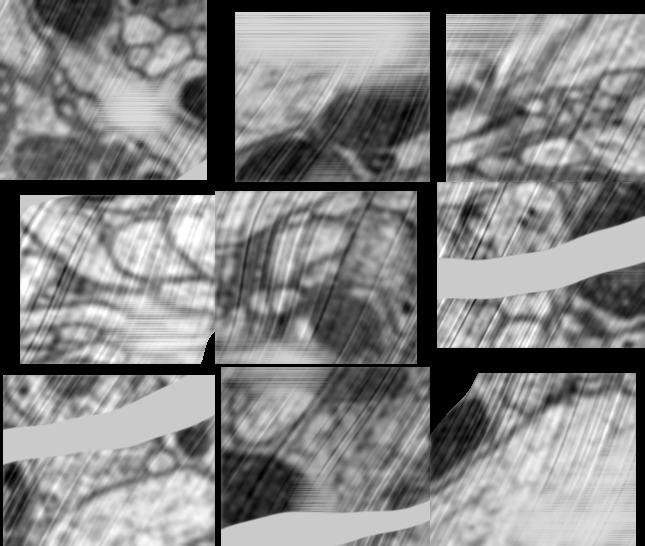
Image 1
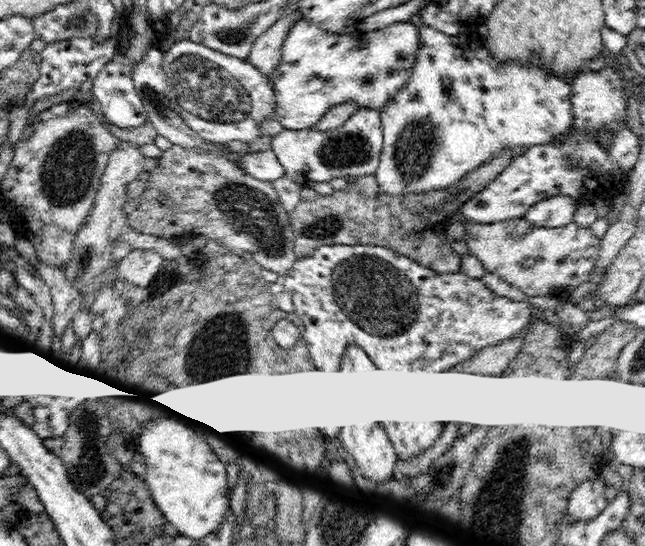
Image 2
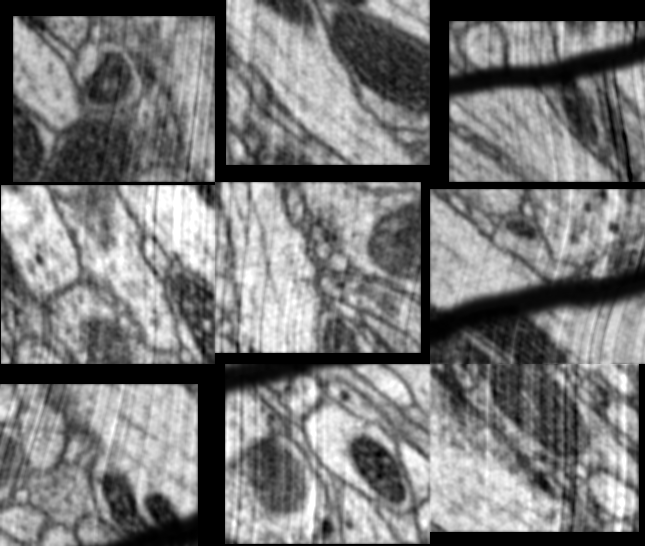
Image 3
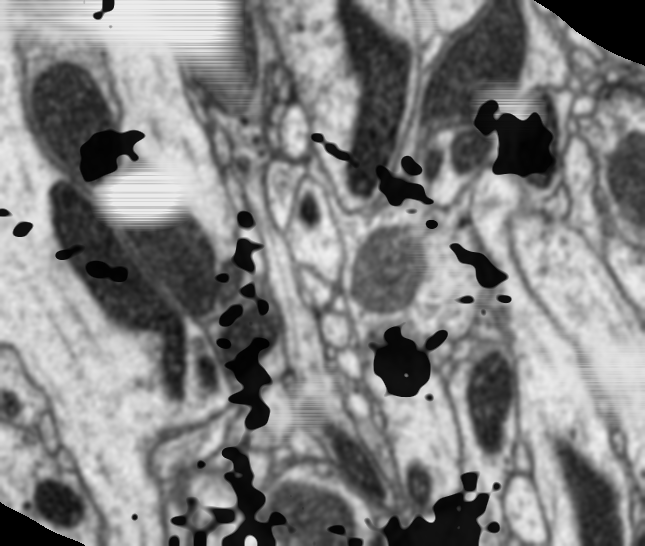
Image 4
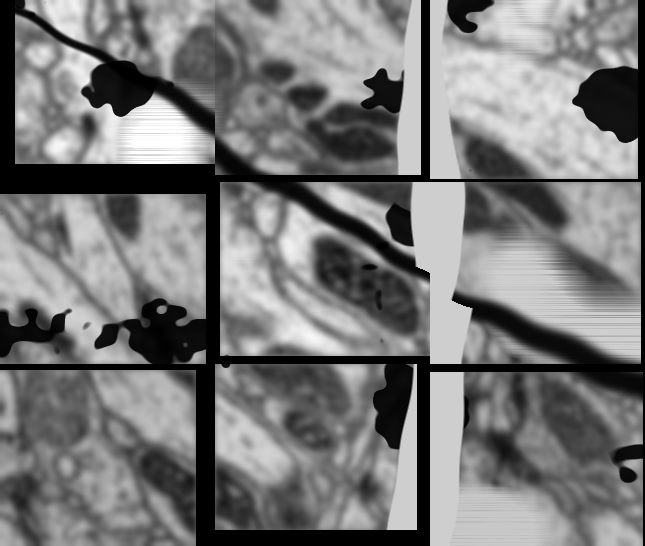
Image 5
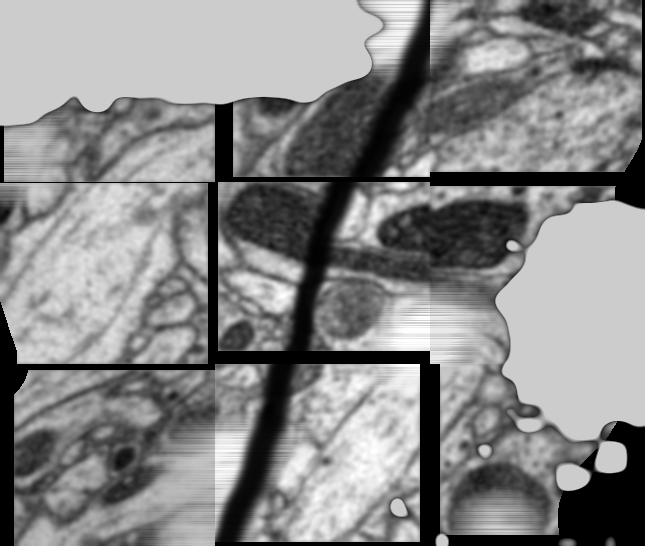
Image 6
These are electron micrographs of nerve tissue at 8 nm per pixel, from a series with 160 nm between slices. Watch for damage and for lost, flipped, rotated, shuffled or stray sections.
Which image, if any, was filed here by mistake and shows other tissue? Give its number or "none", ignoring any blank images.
2

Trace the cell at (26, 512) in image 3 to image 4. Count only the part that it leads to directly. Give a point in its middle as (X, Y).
(303, 442)

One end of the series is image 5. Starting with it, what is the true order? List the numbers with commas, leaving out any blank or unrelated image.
5, 3, 4, 6, 1

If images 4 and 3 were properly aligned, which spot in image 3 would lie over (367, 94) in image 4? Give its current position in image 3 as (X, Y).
(183, 59)

